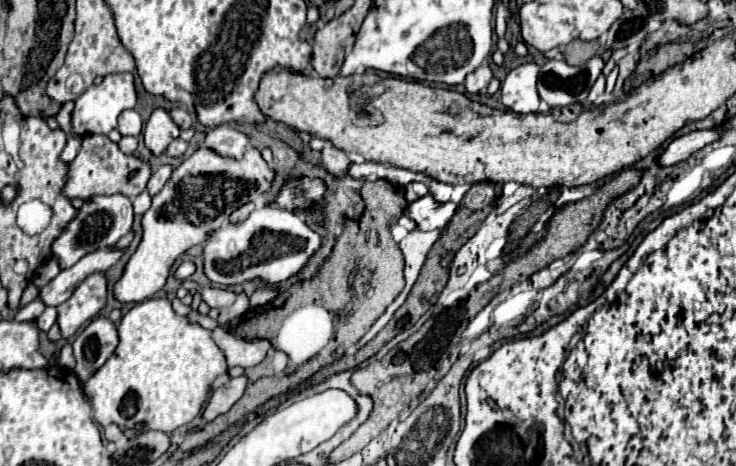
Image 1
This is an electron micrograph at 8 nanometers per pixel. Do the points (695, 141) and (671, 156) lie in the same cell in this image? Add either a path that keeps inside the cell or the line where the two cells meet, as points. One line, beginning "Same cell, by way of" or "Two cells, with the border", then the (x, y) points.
Same cell, by way of (683, 149)

